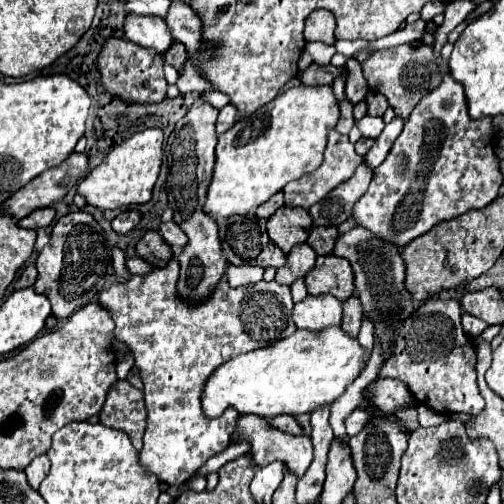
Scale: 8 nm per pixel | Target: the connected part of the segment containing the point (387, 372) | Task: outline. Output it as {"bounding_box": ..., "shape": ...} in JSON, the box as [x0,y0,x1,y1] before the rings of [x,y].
{"bounding_box":[379,298,485,416],"shape":[[[431,298],[395,330],[395,346],[391,346],[391,358],[381,366],[379,378],[401,380],[419,404],[435,412],[465,412],[475,416],[485,408],[485,400],[477,388],[475,354],[475,342],[461,326],[459,300]]]}

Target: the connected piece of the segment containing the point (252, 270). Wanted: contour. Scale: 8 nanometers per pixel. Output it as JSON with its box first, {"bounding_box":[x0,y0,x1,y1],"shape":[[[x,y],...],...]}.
{"bounding_box":[225,264,263,286],"shape":[[[227,264],[225,278],[227,278],[229,286],[255,284],[263,278],[263,268],[261,266],[231,266],[231,264]]]}

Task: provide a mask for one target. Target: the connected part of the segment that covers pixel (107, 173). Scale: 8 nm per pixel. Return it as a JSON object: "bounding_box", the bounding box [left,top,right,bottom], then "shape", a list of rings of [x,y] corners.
{"bounding_box":[77,128,163,210],"shape":[[[147,128],[143,132],[133,134],[131,138],[123,140],[115,146],[105,160],[95,166],[81,182],[77,192],[85,196],[87,204],[107,210],[107,208],[121,208],[129,204],[143,204],[151,200],[153,186],[159,178],[163,160],[163,132],[159,128]]]}

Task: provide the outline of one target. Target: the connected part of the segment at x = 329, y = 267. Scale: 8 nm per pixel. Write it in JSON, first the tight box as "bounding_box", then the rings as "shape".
{"bounding_box":[305,254,355,300],"shape":[[[333,254],[317,256],[315,266],[305,278],[305,284],[309,294],[333,294],[337,300],[347,300],[355,292],[351,264]]]}

